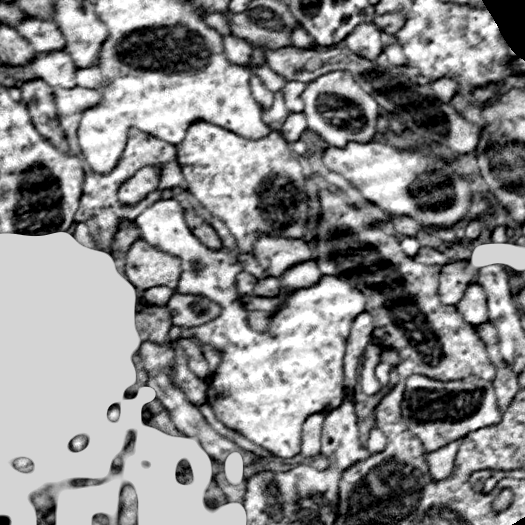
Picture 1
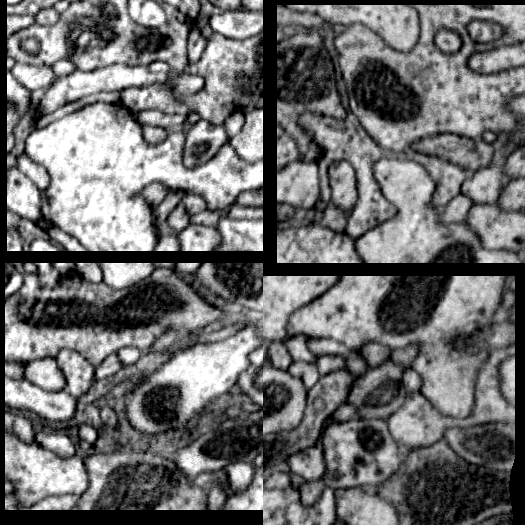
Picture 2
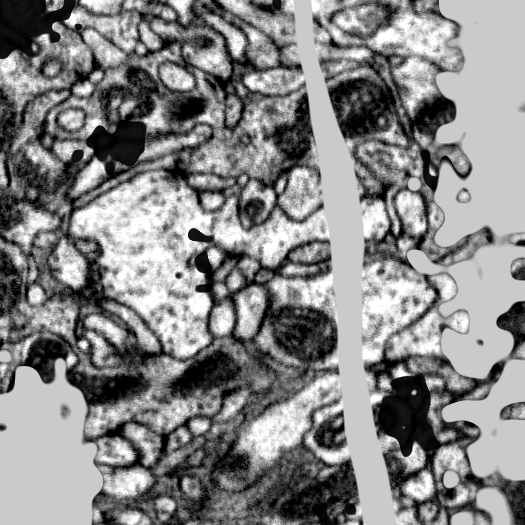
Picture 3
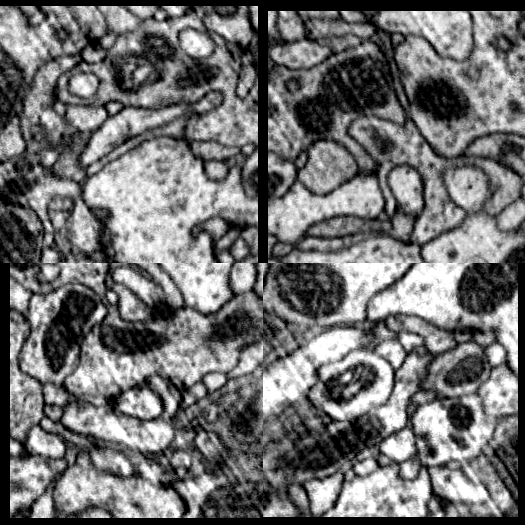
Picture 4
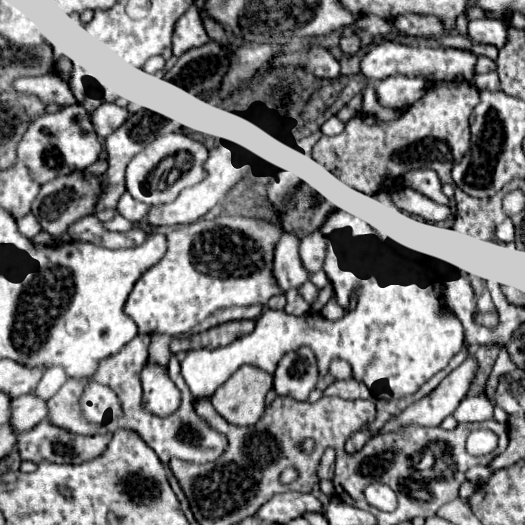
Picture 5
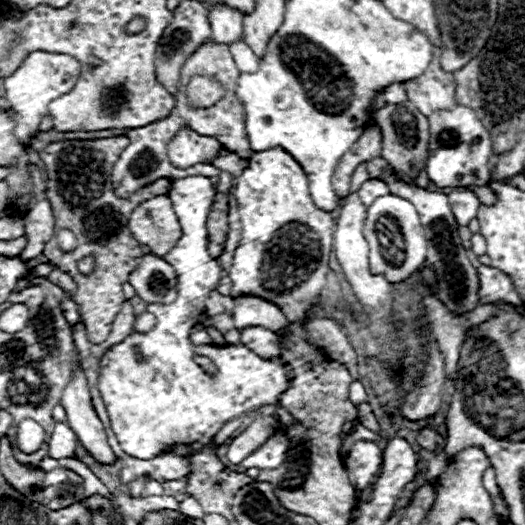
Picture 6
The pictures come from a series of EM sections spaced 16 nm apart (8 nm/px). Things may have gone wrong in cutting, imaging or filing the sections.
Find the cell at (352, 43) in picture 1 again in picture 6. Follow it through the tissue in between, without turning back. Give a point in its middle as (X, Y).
(465, 202)

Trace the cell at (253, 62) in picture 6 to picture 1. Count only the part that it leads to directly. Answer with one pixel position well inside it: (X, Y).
(92, 77)

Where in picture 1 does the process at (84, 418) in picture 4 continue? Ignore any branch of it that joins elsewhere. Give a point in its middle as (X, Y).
(517, 349)

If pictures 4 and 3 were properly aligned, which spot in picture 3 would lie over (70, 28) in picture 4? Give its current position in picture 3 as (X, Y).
(59, 62)

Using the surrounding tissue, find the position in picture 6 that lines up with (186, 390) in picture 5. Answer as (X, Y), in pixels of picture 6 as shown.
(183, 174)

